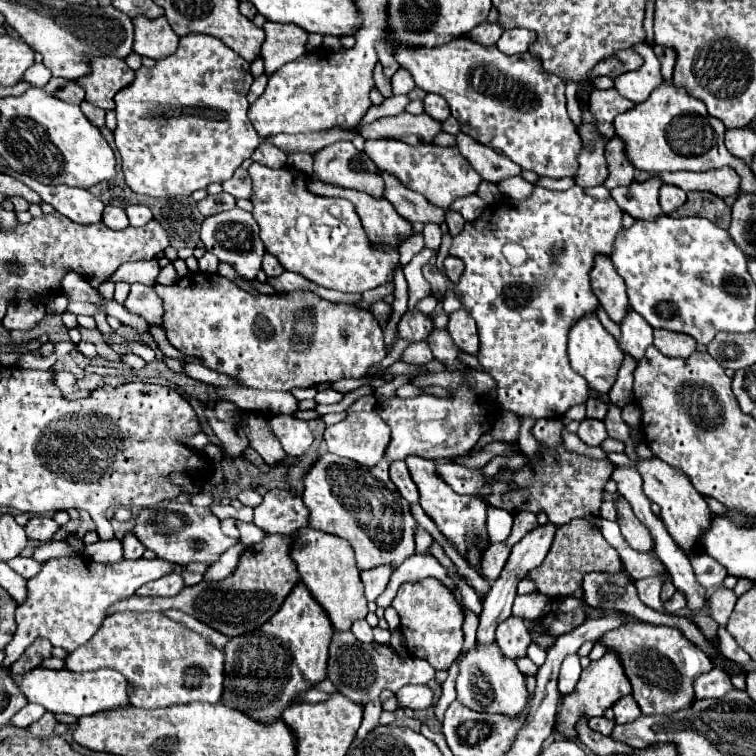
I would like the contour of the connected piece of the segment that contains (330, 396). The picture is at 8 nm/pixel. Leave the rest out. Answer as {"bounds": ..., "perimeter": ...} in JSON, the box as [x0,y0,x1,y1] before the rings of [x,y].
{"bounds":[317,390,343,404],"perimeter":[[[327,390],[327,392],[317,392],[317,402],[321,402],[321,404],[337,404],[337,402],[341,402],[341,398],[343,398],[343,394],[341,392],[337,392],[337,390]]]}

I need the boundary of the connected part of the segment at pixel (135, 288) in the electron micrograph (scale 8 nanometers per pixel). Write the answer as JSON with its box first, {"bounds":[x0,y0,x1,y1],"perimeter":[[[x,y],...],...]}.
{"bounds":[125,284,163,324],"perimeter":[[[133,284],[129,298],[125,300],[125,308],[133,314],[143,316],[149,324],[161,324],[163,322],[163,302],[155,294],[153,286]]]}

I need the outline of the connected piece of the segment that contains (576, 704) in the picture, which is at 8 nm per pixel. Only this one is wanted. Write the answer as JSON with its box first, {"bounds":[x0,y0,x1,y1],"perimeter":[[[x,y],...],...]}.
{"bounds":[555,652,631,738],"perimeter":[[[607,652],[601,660],[591,662],[583,672],[577,682],[577,688],[563,696],[561,710],[557,712],[557,722],[555,722],[555,732],[559,732],[565,738],[575,738],[577,736],[577,722],[581,718],[595,718],[595,716],[605,716],[605,710],[609,710],[619,698],[631,694],[631,684],[627,682],[627,676],[623,674],[623,668],[613,652]]]}

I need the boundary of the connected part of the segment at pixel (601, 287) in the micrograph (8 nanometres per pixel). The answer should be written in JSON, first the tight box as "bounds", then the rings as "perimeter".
{"bounds":[591,258,629,324],"perimeter":[[[597,258],[591,270],[591,288],[593,294],[599,298],[607,316],[615,324],[621,324],[625,314],[629,312],[627,290],[623,286],[623,278],[615,274],[615,268],[611,266],[609,258]]]}

